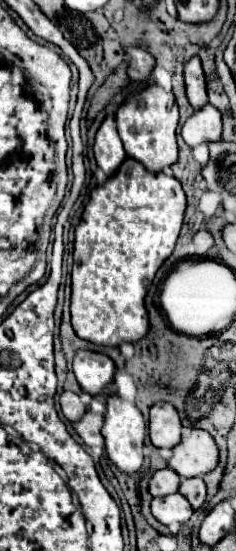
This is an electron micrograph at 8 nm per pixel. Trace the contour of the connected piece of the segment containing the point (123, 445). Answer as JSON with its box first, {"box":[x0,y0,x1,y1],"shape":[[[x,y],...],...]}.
{"box":[102,395,146,473],"shape":[[[110,395],[106,399],[102,425],[102,437],[110,461],[126,473],[136,473],[144,461],[144,433],[146,425],[140,409],[120,395]]]}

